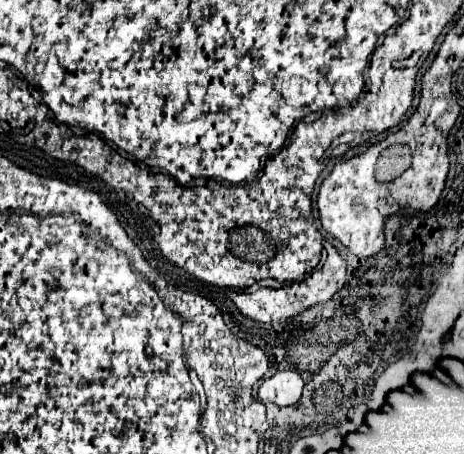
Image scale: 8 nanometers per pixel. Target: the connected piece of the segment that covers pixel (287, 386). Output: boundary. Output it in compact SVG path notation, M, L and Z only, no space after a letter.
M278 371L272 377L264 379L258 389L258 399L262 403L276 403L276 405L294 405L302 395L304 381L298 371Z

